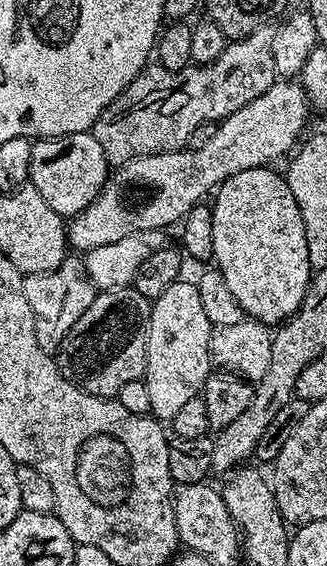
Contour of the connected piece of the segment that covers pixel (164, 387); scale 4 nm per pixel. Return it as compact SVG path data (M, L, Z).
M195 281L174 282L152 302L143 376L150 391L151 417L170 420L189 400L194 400L203 391L210 373L208 353L213 329L212 321L202 308L202 296L198 296Z

